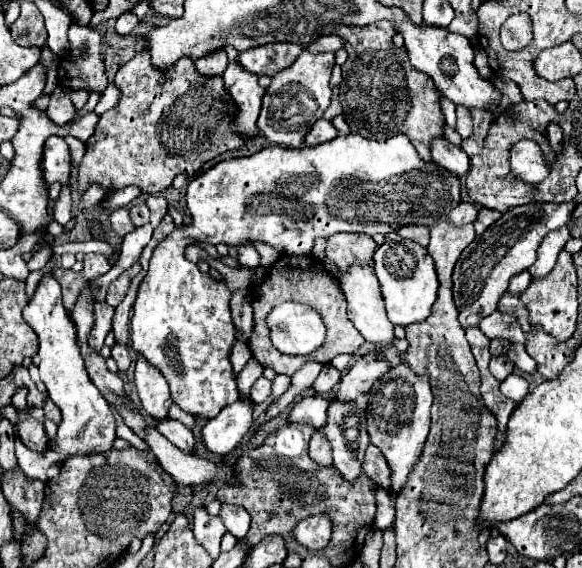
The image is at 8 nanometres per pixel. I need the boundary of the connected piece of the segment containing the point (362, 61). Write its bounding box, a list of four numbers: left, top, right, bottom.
[333,20,445,160]

